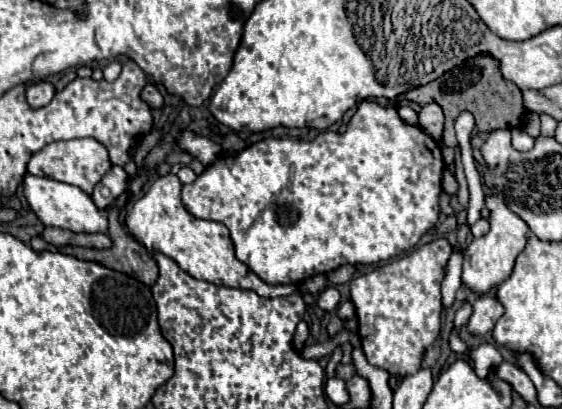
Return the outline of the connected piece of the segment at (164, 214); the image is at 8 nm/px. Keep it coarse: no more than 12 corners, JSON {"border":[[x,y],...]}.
{"border":[[161,176],[125,226],[147,250],[217,286],[287,296],[235,258],[225,224],[189,218]]}

